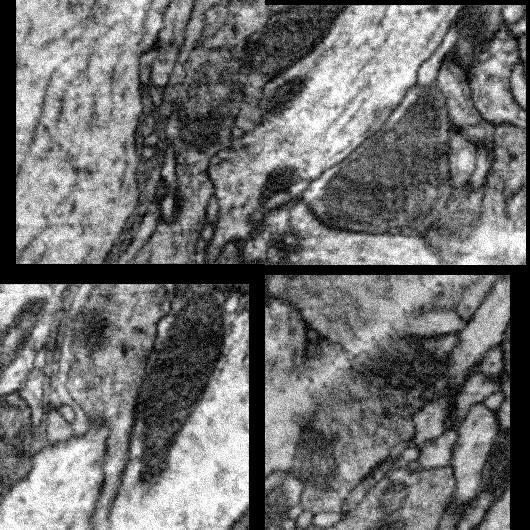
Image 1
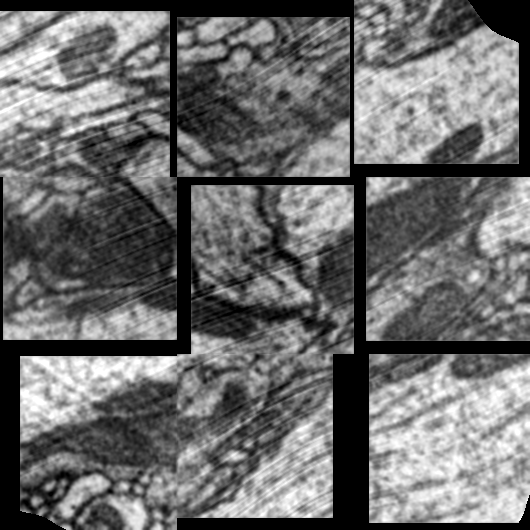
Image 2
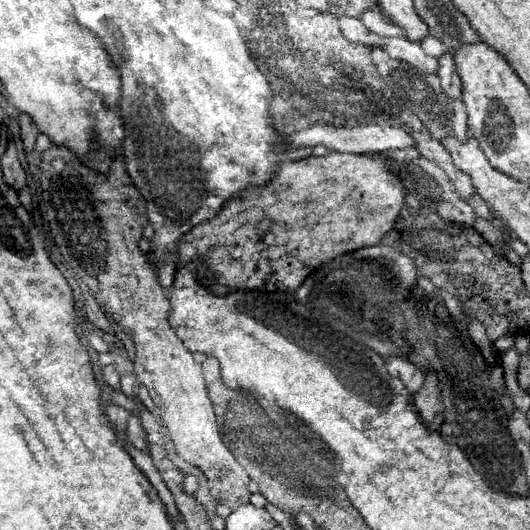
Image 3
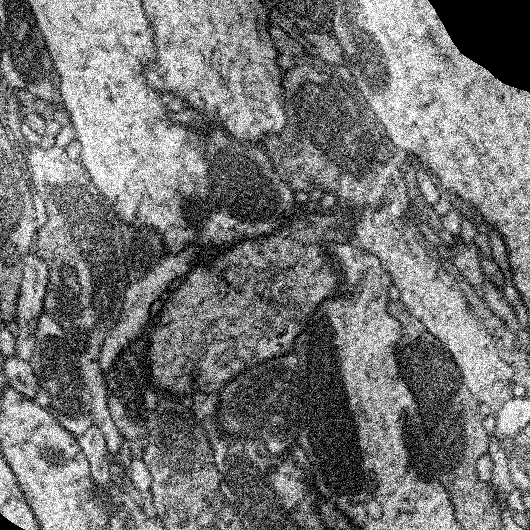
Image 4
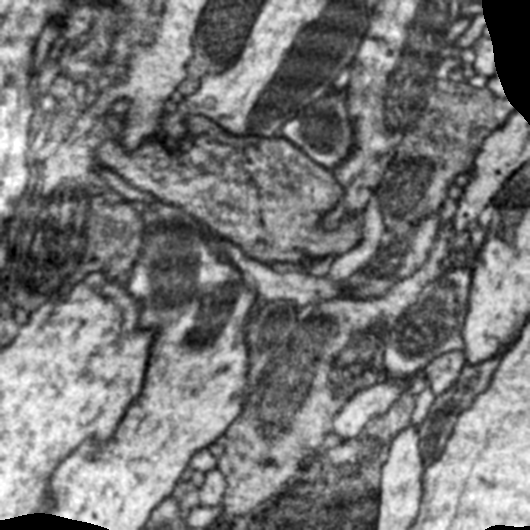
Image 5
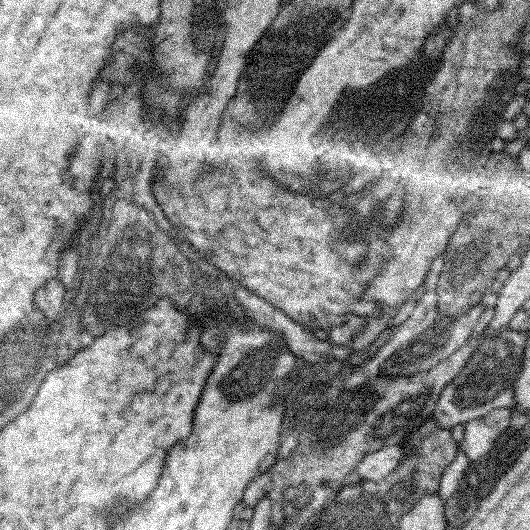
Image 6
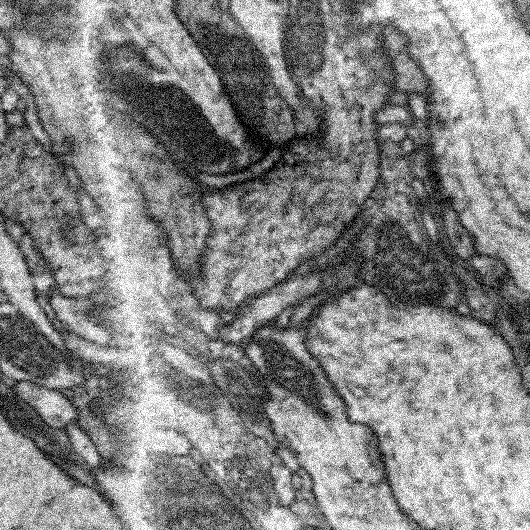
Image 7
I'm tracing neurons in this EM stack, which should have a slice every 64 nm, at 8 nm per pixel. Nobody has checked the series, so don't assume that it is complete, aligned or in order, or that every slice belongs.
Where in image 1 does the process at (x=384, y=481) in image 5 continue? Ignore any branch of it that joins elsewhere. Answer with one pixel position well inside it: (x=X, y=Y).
(x=477, y=435)

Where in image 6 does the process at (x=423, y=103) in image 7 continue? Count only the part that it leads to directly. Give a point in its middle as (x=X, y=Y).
(x=100, y=92)

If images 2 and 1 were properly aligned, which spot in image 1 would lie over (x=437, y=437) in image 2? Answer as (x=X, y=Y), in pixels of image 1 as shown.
(x=54, y=218)

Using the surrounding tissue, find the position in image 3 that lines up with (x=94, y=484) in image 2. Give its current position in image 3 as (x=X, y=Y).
(x=291, y=521)

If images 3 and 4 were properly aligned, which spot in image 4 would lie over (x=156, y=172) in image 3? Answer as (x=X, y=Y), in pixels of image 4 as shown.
(x=251, y=170)

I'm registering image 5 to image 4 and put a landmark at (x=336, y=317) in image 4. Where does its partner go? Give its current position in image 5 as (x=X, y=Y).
(x=232, y=121)

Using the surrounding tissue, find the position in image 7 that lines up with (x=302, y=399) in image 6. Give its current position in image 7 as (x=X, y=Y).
(x=237, y=380)

